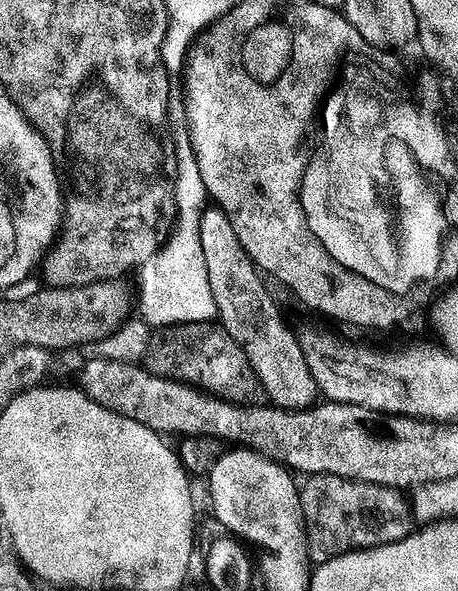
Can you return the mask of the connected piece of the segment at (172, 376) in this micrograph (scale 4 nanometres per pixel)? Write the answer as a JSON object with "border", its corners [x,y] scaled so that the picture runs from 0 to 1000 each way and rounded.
{"border":[[[472,545],[376,548],[330,563],[310,607],[312,621],[338,636],[432,653],[439,663],[500,677],[507,684],[555,684],[570,675],[568,643],[555,633],[528,585]]]}

